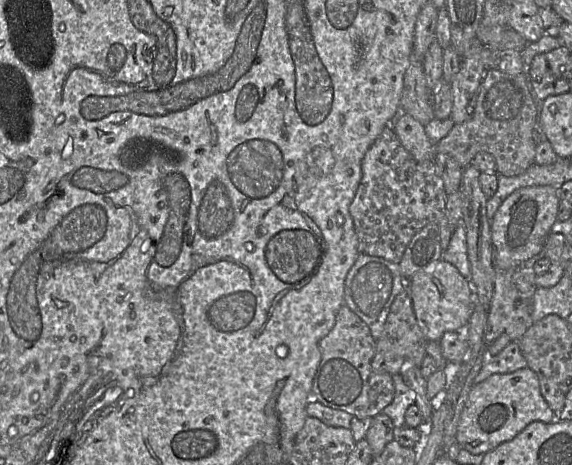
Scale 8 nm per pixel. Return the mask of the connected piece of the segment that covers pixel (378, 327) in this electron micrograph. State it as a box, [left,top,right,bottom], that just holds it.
[344,253,405,340]

